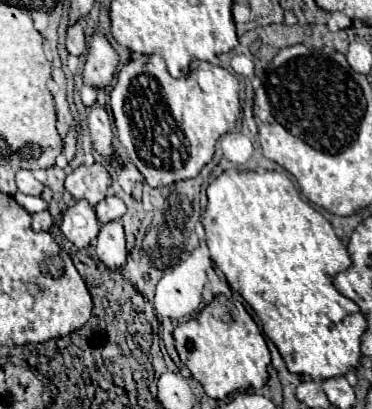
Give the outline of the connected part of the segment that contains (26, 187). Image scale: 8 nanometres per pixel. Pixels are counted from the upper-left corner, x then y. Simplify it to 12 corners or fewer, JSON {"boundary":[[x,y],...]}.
{"boundary":[[30,170],[16,172],[20,192],[40,196],[44,188]]}

